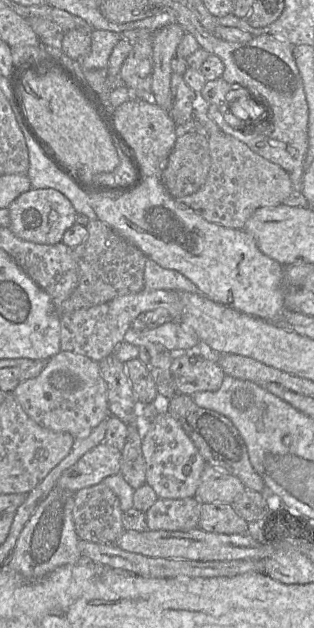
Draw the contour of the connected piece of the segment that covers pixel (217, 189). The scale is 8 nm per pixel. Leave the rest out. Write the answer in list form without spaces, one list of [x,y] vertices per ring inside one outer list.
[[[221,132],[207,134],[211,165],[204,185],[195,193],[175,198],[182,210],[189,210],[208,222],[216,223],[231,229],[243,229],[248,218],[261,207],[273,207],[283,204],[295,189],[291,175],[281,166],[253,152],[248,145],[236,138]]]

